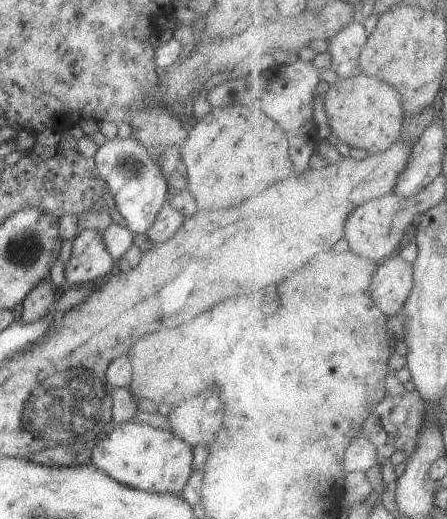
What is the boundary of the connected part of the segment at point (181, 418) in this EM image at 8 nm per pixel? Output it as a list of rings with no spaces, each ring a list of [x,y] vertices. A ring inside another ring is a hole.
[[[209,387],[199,397],[185,400],[183,405],[172,408],[168,420],[171,432],[192,447],[197,444],[209,446],[223,423],[223,403]]]

